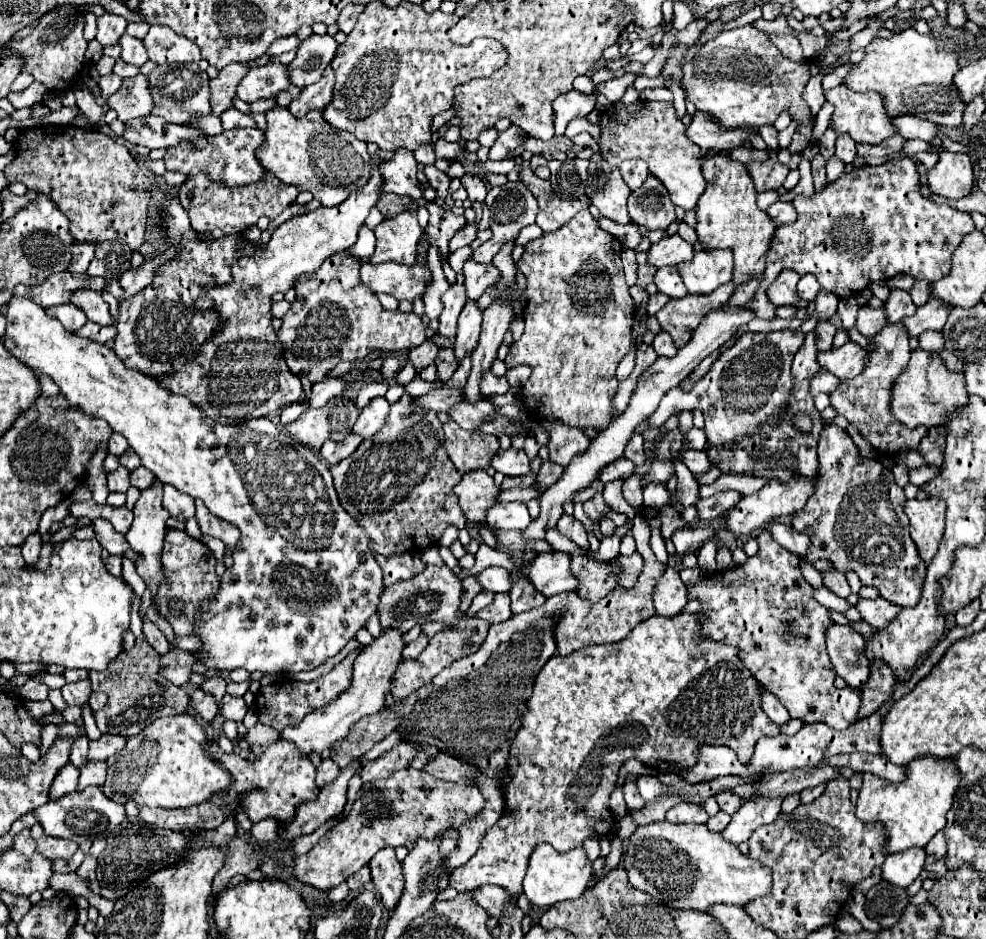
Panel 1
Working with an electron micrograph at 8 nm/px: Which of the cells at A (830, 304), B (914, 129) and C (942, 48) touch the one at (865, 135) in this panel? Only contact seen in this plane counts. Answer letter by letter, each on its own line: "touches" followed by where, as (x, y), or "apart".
A: apart
B: touches (893, 126)
C: touches (870, 90)

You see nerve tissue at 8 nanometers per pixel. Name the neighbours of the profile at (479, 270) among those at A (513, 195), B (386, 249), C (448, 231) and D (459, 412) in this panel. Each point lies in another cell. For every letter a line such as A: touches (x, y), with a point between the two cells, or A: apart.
A: touches (480, 262)
B: apart
C: apart
D: apart

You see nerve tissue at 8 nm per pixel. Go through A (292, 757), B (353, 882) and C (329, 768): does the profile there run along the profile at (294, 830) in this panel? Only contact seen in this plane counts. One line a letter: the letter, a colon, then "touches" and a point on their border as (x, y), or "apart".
A: touches (298, 806)
B: apart
C: touches (332, 780)

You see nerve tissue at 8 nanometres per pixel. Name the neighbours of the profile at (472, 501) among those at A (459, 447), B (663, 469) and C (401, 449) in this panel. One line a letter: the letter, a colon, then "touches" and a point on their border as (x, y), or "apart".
A: touches (473, 469)
B: apart
C: touches (457, 500)

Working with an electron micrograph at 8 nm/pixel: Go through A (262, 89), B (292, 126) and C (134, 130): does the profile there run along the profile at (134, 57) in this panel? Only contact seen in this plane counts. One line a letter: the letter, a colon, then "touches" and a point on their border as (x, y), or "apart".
A: apart
B: apart
C: apart

